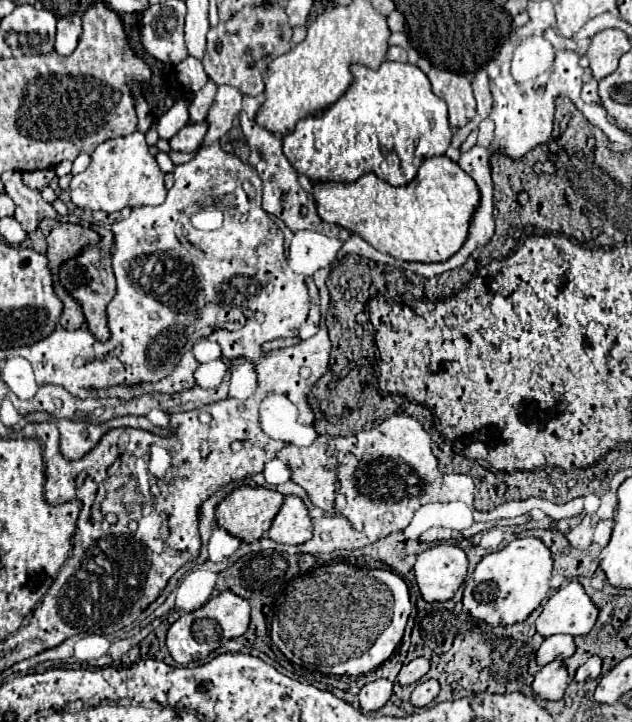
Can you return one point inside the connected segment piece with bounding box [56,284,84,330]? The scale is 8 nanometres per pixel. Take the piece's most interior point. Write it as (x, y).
(71, 317)

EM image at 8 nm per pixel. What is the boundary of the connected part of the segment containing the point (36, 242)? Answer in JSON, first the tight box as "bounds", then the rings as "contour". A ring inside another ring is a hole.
{"bounds":[22,230,46,254],"contour":[[[34,230],[34,232],[32,232],[32,240],[24,240],[22,246],[24,246],[24,248],[34,248],[34,250],[40,252],[40,254],[46,252],[46,240],[44,240],[44,236],[42,236],[40,230]]]}

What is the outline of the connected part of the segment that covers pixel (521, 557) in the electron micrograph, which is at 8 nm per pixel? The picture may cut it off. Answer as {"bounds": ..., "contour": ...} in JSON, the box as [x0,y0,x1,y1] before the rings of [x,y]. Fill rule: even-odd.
{"bounds":[464,538,552,624],"contour":[[[516,538],[502,550],[484,556],[464,588],[464,608],[488,624],[516,624],[526,620],[548,596],[552,578],[552,554],[540,538]]]}

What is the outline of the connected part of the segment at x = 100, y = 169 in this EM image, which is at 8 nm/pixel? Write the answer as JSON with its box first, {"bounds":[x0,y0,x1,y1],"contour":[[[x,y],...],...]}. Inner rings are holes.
{"bounds":[68,130,166,212],"contour":[[[136,130],[128,136],[102,142],[92,152],[90,166],[84,172],[72,176],[68,194],[74,206],[88,210],[118,212],[126,206],[158,206],[166,198],[164,172],[160,170],[156,158],[148,152],[144,134]]]}

